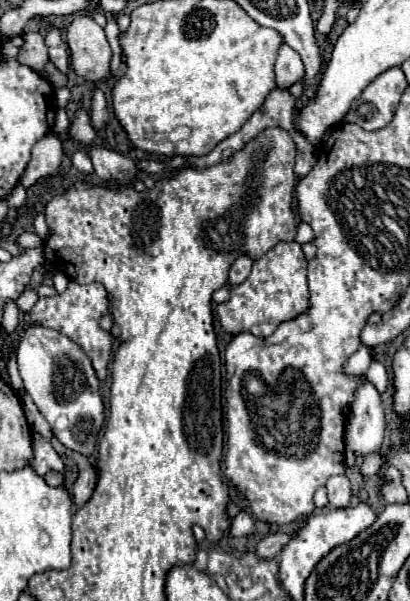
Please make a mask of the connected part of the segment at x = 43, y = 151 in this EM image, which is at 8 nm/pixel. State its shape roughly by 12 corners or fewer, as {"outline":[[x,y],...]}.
{"outline":[[48,133],[32,149],[22,187],[56,175],[62,143]]}

